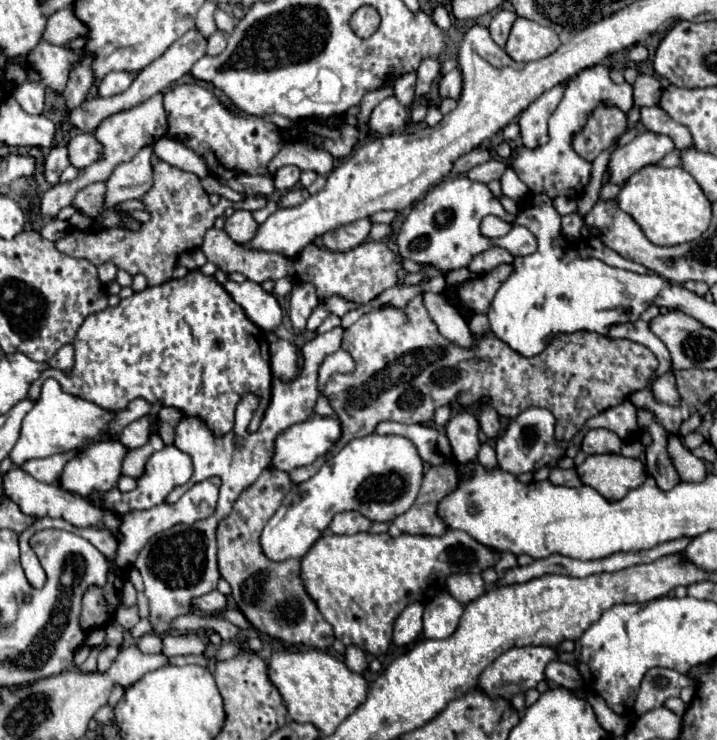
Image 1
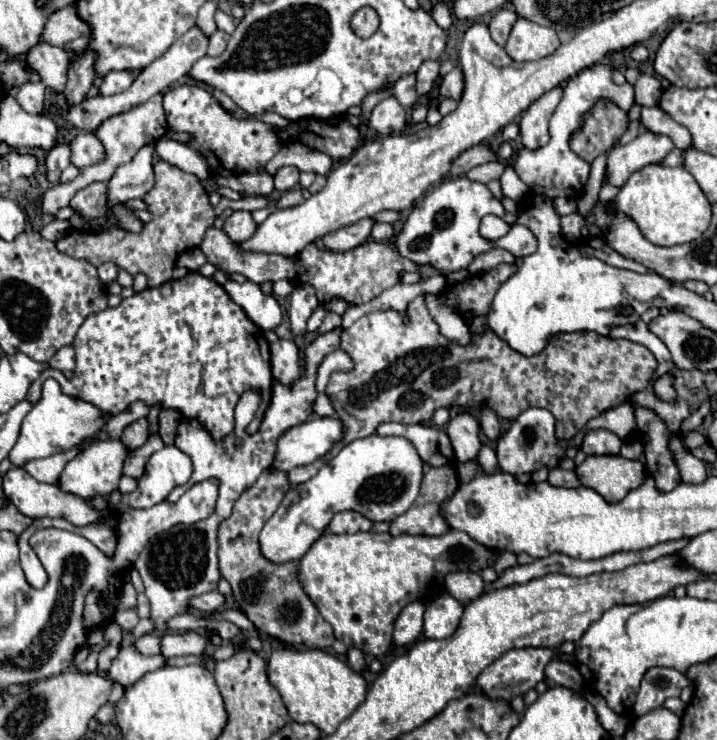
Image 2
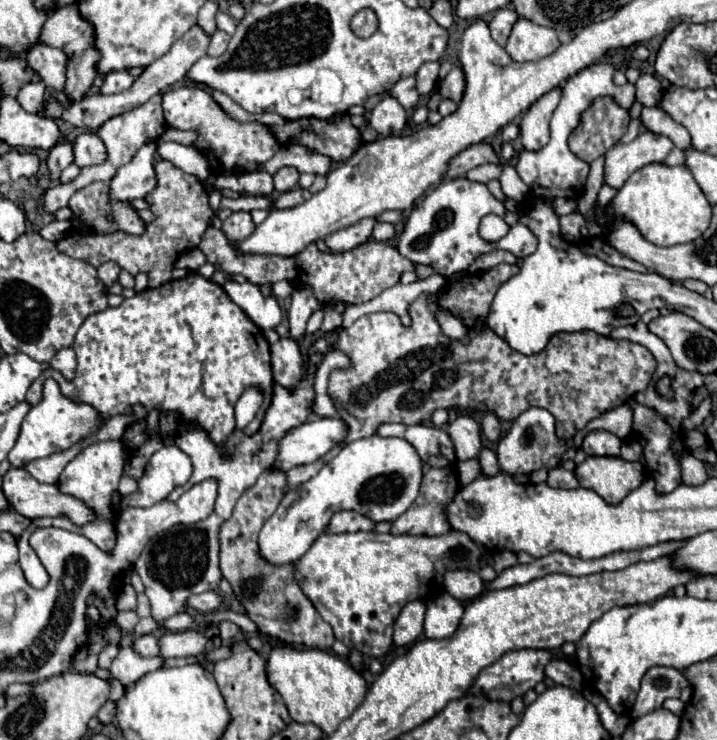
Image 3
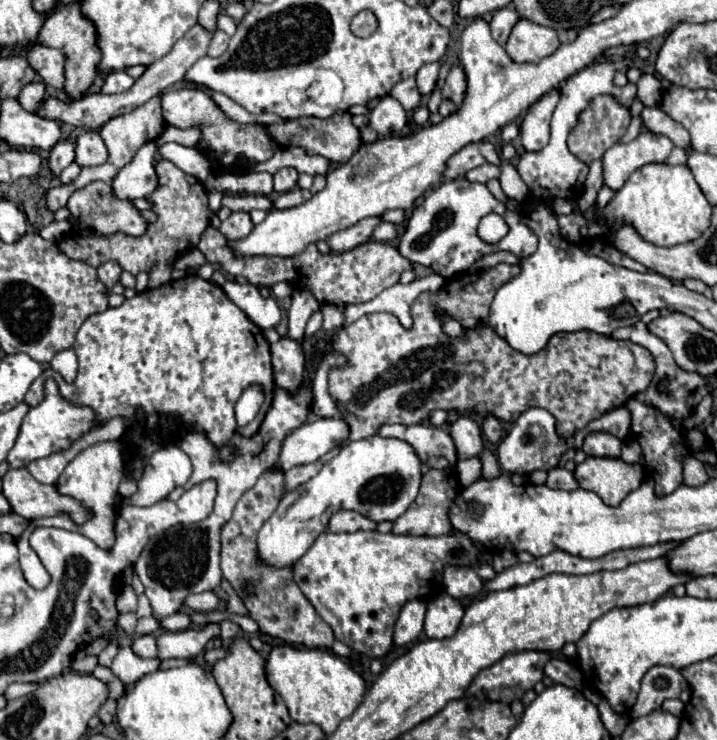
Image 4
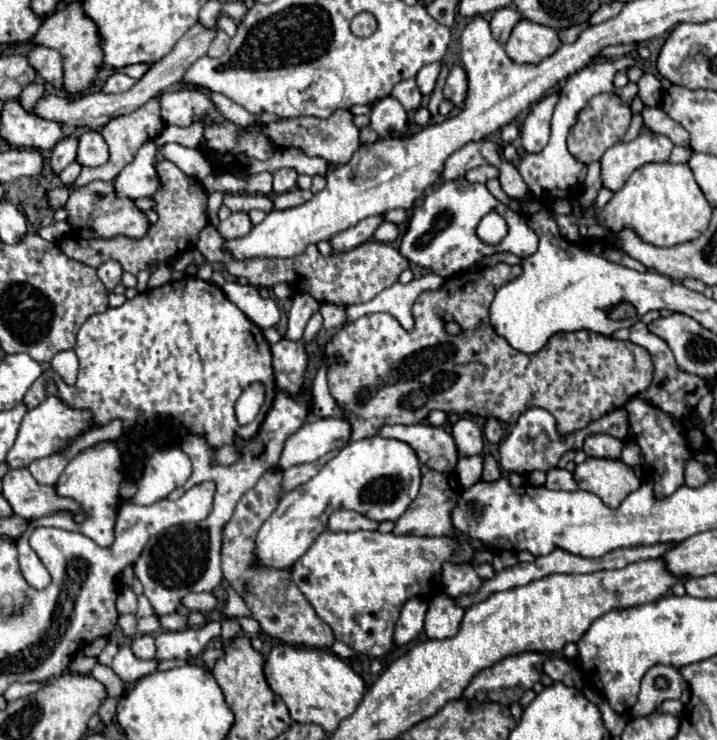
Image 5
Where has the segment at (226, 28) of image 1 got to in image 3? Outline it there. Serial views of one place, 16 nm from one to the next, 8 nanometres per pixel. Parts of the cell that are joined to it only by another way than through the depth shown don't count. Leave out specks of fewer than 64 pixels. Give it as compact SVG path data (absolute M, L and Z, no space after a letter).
M218 12L218 14L216 14L216 22L218 22L218 28L224 30L226 34L230 34L230 36L232 36L232 32L236 30L234 20L232 20L228 14L224 14L224 12Z

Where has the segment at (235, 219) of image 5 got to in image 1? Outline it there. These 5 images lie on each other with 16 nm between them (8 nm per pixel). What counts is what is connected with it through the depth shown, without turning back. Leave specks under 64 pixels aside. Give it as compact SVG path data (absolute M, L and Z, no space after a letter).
M236 210L230 218L226 218L224 230L226 230L226 234L228 234L234 242L244 244L244 242L248 242L248 240L256 234L258 224L254 222L254 218L252 218L250 212L246 212L246 210Z

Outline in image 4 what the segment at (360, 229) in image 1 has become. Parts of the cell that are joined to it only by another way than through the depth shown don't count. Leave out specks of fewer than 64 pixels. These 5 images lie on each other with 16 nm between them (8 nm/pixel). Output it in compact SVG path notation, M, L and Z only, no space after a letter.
M372 216L372 218L364 218L360 220L356 226L352 228L346 228L334 236L328 238L328 244L334 252L346 252L346 250L352 250L364 242L368 242L372 238L372 232L374 228L380 224L380 216Z

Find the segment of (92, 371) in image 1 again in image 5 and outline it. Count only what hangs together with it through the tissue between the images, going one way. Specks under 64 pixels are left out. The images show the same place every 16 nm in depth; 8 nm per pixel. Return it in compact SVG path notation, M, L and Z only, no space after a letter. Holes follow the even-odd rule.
M190 276L190 278L176 280L176 282L168 282L168 284L160 286L160 288L154 288L154 290L146 290L146 292L138 294L136 298L126 300L120 308L108 308L108 310L102 312L102 314L90 316L90 318L84 322L84 326L80 328L80 332L78 332L78 342L76 342L74 352L76 352L76 356L78 356L78 360L80 360L80 374L78 374L76 386L66 386L58 374L48 374L48 370L46 370L44 376L40 376L40 380L36 380L36 382L32 384L32 388L26 392L24 404L26 404L28 410L32 410L34 404L44 402L44 400L48 398L48 394L46 394L46 384L48 384L48 380L52 380L52 382L56 384L58 398L60 398L62 402L66 402L68 406L72 406L72 408L76 408L76 410L90 410L90 412L92 412L92 420L90 420L90 426L92 426L92 428L96 428L96 426L106 426L108 422L112 422L112 420L116 420L116 418L122 420L124 432L122 432L120 438L116 438L116 446L118 446L118 450L120 450L120 454L122 454L122 462L124 462L124 466L126 466L128 472L132 472L132 470L136 468L136 462L142 458L142 446L140 446L132 436L134 436L134 434L136 434L136 436L148 436L148 434L152 434L154 430L148 426L148 420L150 420L150 418L168 420L168 424L170 424L170 428L162 428L162 430L156 430L156 432L154 432L154 434L156 434L156 444L162 446L162 448L166 448L168 444L178 444L180 438L184 438L184 436L188 436L188 434L204 436L210 446L220 448L220 446L224 446L224 444L234 442L234 438L252 438L252 436L256 436L256 432L258 432L258 428L260 428L260 424L262 424L262 420L264 420L266 412L270 410L270 406L272 406L272 402L274 402L274 396L276 396L270 344L264 340L262 330L256 328L256 324L252 324L252 322L244 316L244 312L240 312L240 308L236 308L232 302L228 302L228 298L224 296L224 292L222 292L218 286L214 286L214 284L210 284L210 282L204 282L204 280L198 280L198 278L192 278L192 276ZM254 382L262 382L262 384L266 386L266 402L264 402L264 408L260 408L260 414L256 416L254 424L240 426L238 420L236 420L236 414L234 414L234 404L236 404L238 396L242 394L242 390L244 390L246 386L254 384Z

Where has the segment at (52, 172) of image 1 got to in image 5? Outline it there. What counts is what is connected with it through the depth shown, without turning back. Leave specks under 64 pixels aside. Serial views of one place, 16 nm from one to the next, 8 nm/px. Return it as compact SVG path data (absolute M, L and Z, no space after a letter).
M68 136L68 138L62 138L62 140L54 146L50 164L52 164L52 170L54 170L56 174L60 174L70 162L76 160L76 144L78 144L78 136Z

